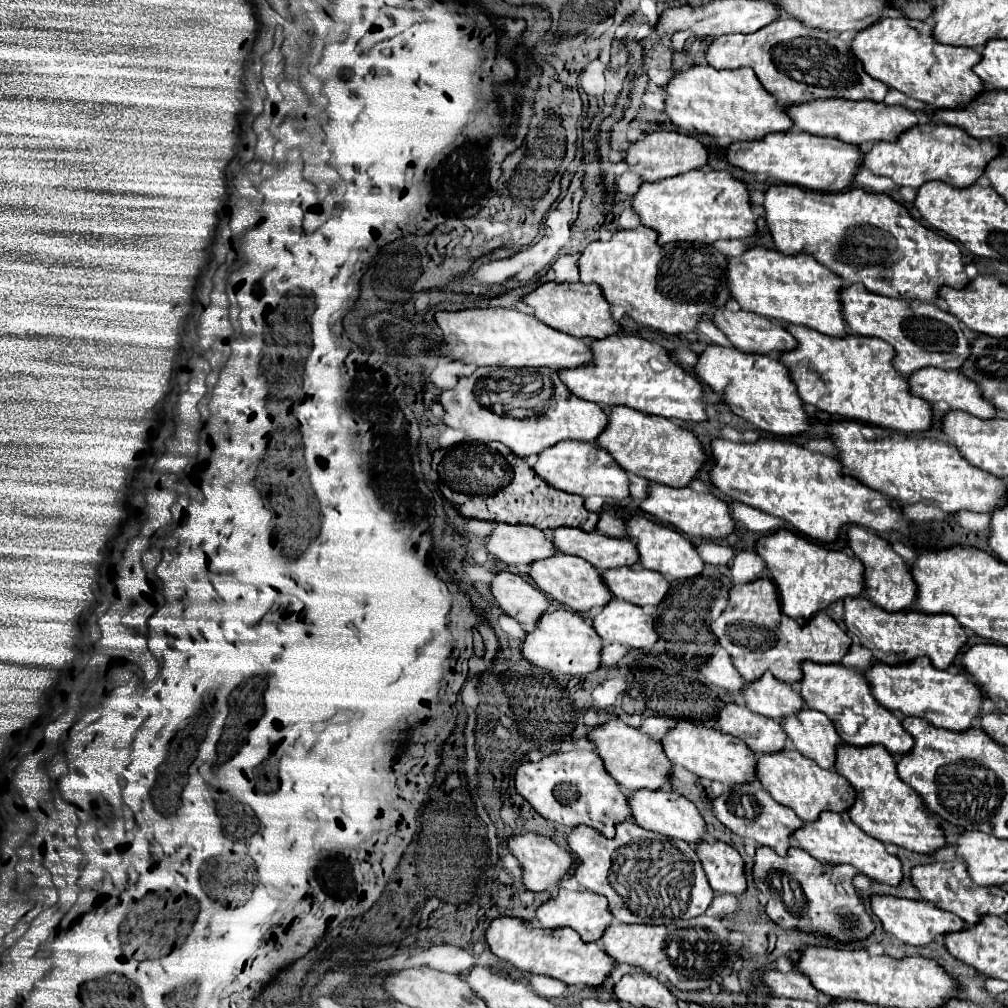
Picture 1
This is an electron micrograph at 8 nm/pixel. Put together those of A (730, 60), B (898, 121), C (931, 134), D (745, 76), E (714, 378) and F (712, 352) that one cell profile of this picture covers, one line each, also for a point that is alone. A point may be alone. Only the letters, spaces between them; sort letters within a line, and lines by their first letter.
A
B
C
D
E F

